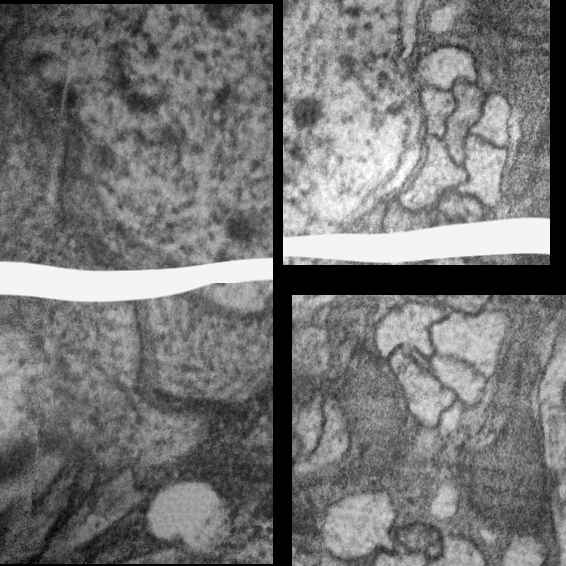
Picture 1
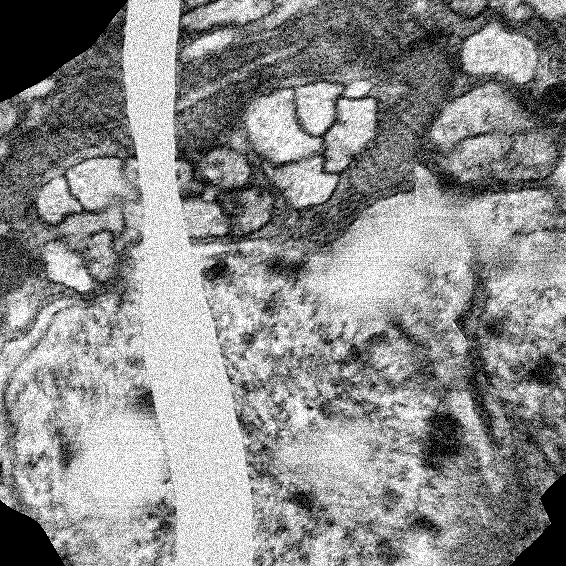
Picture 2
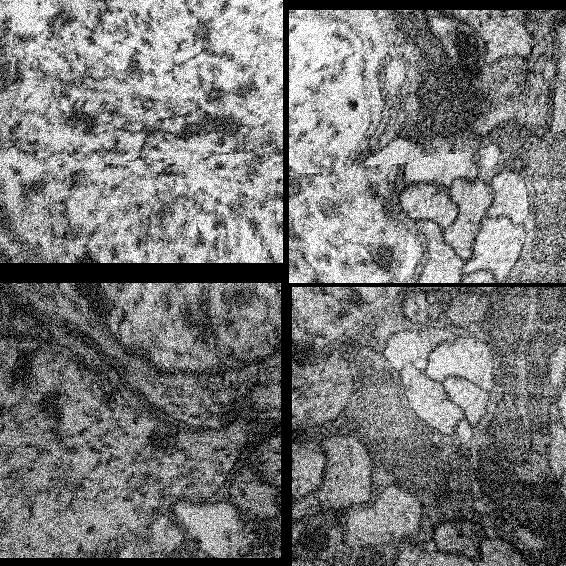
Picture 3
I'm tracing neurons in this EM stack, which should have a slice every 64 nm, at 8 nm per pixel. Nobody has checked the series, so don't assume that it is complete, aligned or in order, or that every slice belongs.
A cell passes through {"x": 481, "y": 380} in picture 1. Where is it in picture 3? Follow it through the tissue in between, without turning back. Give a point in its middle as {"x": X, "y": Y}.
{"x": 469, "y": 396}

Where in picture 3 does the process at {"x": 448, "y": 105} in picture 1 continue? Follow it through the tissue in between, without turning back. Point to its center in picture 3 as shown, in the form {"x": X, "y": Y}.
{"x": 422, "y": 202}

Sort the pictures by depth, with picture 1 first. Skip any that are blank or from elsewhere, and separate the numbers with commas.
1, 2, 3

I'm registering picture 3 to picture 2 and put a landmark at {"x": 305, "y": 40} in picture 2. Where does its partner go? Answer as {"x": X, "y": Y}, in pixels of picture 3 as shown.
{"x": 527, "y": 426}

